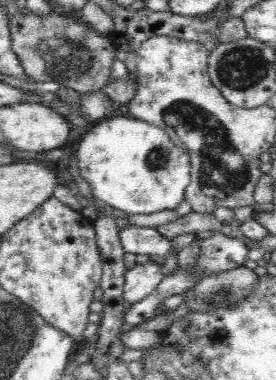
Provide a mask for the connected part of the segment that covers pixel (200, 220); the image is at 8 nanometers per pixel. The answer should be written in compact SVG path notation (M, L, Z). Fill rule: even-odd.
M191 210L185 216L179 216L176 220L167 222L156 227L163 236L167 236L169 240L173 239L176 235L184 233L194 233L197 231L211 231L220 232L227 227L227 224L221 223L217 220L214 214L201 214Z

